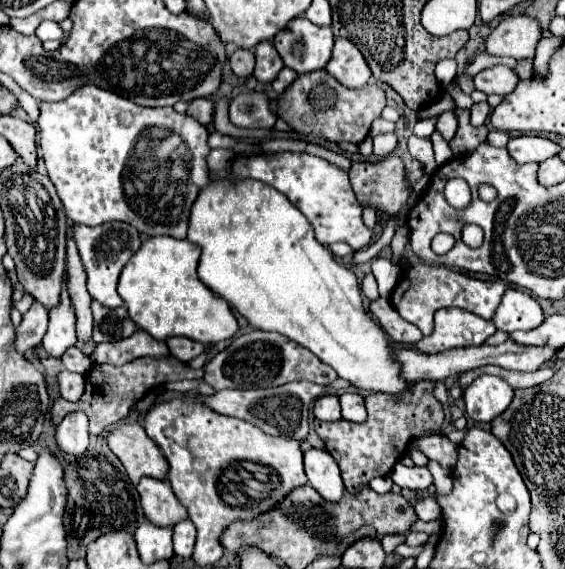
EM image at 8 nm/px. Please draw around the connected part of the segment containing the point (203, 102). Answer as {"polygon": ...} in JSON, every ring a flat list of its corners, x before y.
{"polygon":[[198,97,196,101,190,101,188,109,186,109,186,115,200,121,204,127,208,127,212,123,212,113,214,113,214,105,208,97]]}

